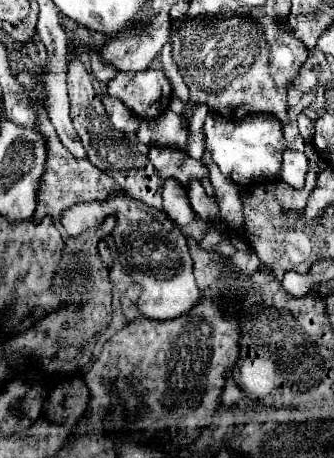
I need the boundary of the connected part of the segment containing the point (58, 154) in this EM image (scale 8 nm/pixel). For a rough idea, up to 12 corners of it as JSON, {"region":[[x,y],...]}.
{"region":[[44,105],[36,131],[46,139],[34,221],[86,201],[106,201],[118,189],[88,159],[64,149]]}

